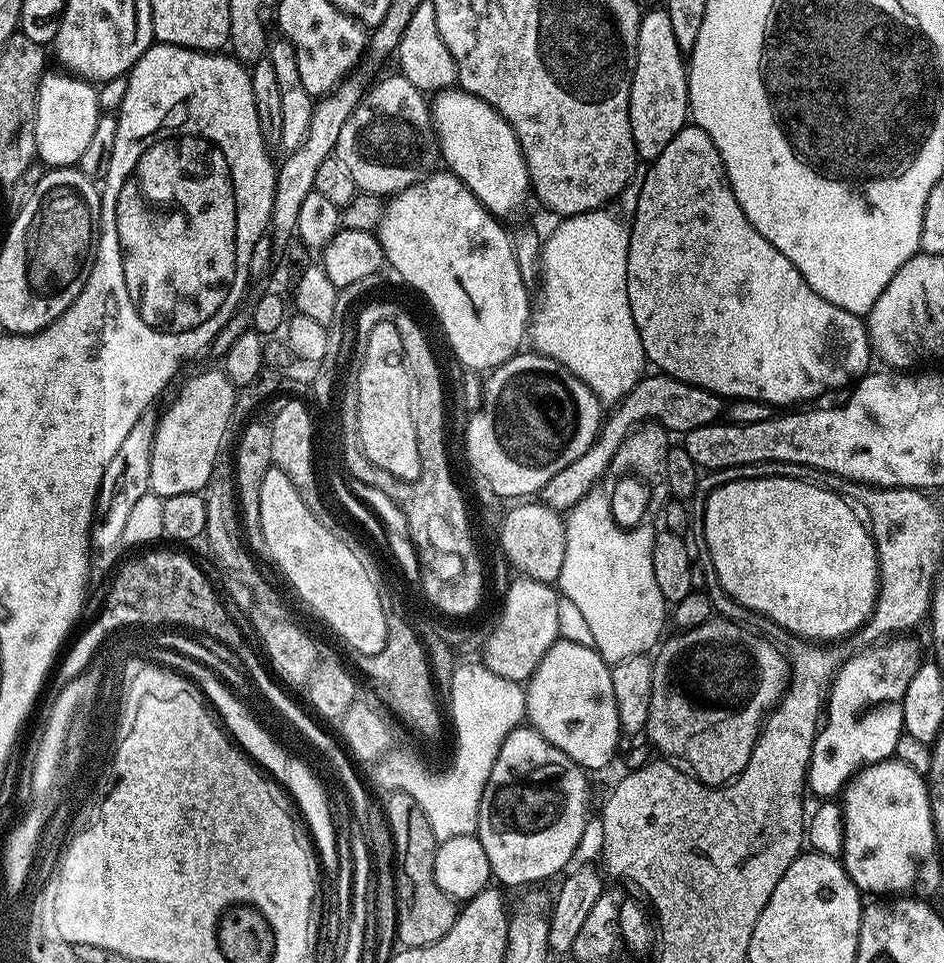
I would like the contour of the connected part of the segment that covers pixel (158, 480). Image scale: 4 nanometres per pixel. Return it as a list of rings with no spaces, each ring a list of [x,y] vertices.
[[[219,367],[196,372],[180,388],[176,401],[165,410],[156,424],[156,433],[150,436],[150,466],[148,467],[148,488],[151,495],[158,497],[174,494],[200,492],[208,484],[208,479],[216,469],[216,461],[221,455],[221,442],[234,410],[237,387],[231,384],[228,376]]]

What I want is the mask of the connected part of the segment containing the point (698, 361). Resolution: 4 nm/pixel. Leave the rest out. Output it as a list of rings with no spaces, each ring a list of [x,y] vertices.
[[[686,126],[658,154],[658,158],[647,165],[648,173],[640,184],[640,197],[636,200],[636,217],[630,220],[628,233],[628,261],[626,262],[626,290],[630,294],[630,310],[634,314],[634,326],[638,326],[638,338],[642,338],[644,354],[649,365],[665,376],[673,376],[687,384],[717,392],[725,398],[737,400],[761,400],[771,404],[790,402],[796,398],[810,396],[827,384],[844,384],[848,376],[853,378],[869,371],[868,356],[873,355],[868,336],[868,325],[855,312],[839,308],[834,302],[818,294],[804,281],[800,271],[771,244],[754,230],[752,223],[746,218],[742,206],[738,206],[738,198],[734,198],[732,187],[728,185],[728,175],[724,169],[722,158],[710,142],[710,134],[695,126]]]

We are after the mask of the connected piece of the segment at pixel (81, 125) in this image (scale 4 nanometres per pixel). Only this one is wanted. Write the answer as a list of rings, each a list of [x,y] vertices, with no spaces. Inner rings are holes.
[[[50,72],[41,75],[36,86],[36,154],[39,163],[48,168],[76,166],[102,115],[100,97],[97,89],[79,75],[59,76],[56,72]]]

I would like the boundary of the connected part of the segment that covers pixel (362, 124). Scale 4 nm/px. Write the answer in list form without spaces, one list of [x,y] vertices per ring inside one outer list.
[[[399,74],[378,81],[369,92],[367,89],[363,93],[350,118],[346,118],[346,126],[342,126],[342,134],[338,134],[334,154],[342,158],[361,192],[373,192],[375,196],[388,198],[420,183],[442,160],[440,142],[436,139],[436,130],[432,126],[430,104],[425,93],[417,90],[405,76]]]

